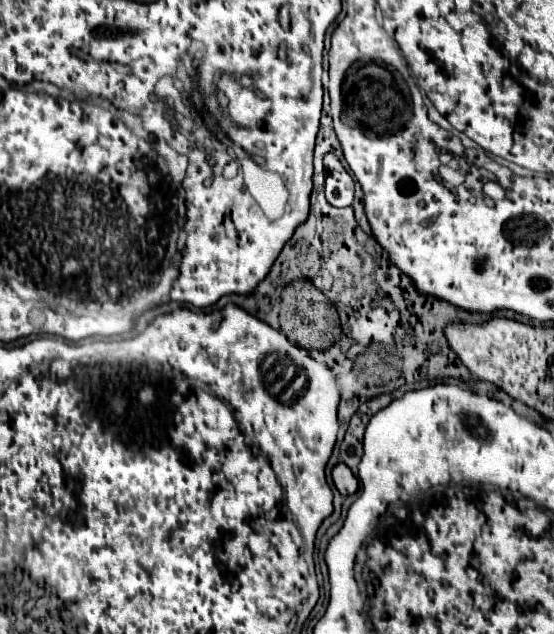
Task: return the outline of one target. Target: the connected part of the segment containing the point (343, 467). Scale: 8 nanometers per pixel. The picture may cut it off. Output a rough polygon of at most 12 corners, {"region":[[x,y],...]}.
{"region":[[343,462],[335,464],[335,488],[343,496],[359,486],[355,474]]}

